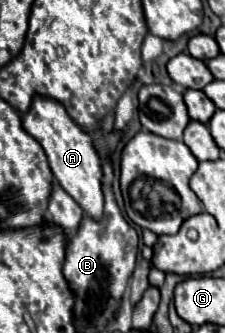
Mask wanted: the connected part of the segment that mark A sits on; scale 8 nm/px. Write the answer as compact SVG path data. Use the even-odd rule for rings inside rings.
M37 96L27 114L23 114L23 128L43 146L53 176L59 186L93 218L101 220L103 216L103 170L101 158L95 150L93 138L85 134L65 112L65 108L49 98Z

